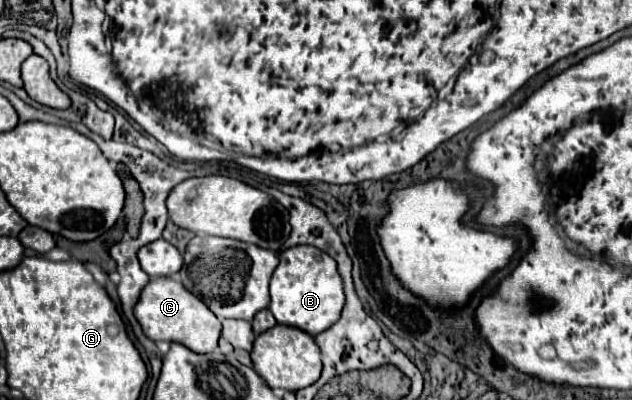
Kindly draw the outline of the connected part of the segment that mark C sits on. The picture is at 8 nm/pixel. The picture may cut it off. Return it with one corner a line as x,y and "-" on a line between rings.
171,277
151,279
145,291
141,291
141,299
133,313
151,341
177,341
195,353
211,353
217,347
221,333
219,319
209,311
209,307
205,307
205,303
201,303
201,299
185,291
185,287

